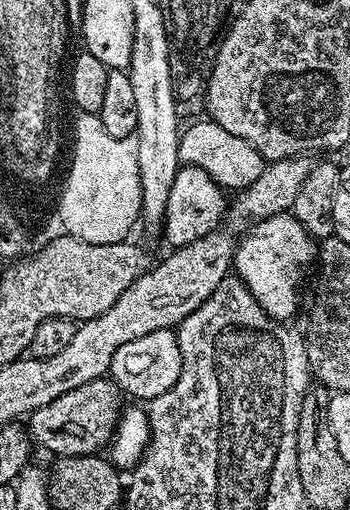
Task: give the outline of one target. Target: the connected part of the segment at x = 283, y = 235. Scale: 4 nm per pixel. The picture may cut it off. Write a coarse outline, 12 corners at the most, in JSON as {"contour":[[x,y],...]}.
{"contour":[[291,213],[235,244],[234,274],[290,320],[316,240]]}

